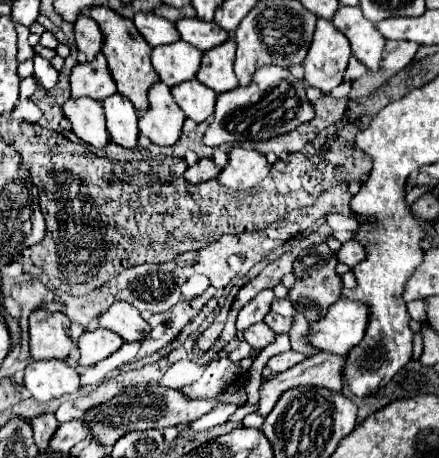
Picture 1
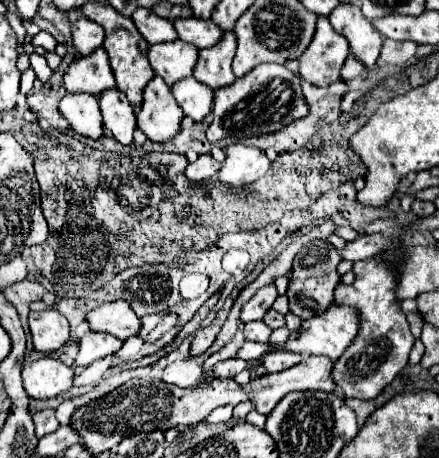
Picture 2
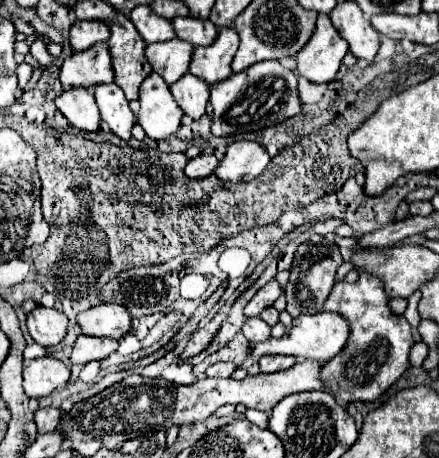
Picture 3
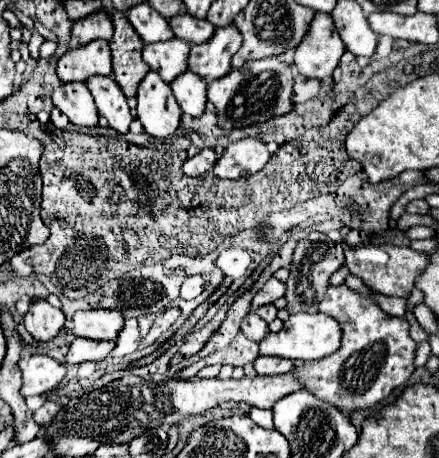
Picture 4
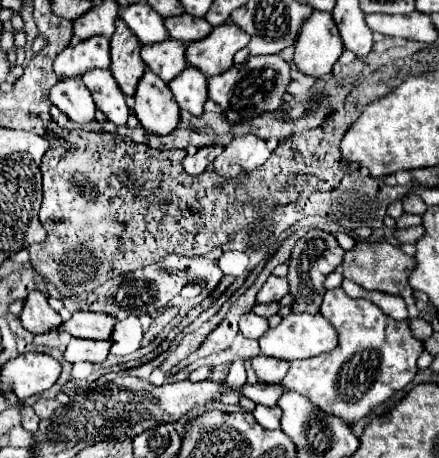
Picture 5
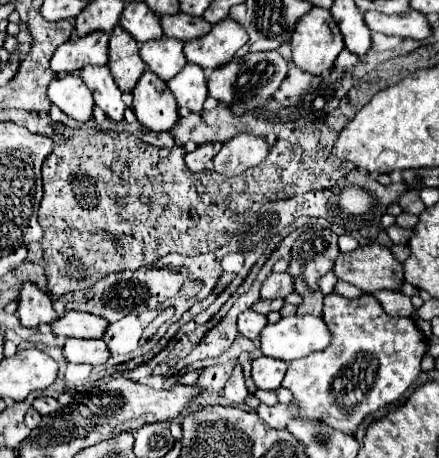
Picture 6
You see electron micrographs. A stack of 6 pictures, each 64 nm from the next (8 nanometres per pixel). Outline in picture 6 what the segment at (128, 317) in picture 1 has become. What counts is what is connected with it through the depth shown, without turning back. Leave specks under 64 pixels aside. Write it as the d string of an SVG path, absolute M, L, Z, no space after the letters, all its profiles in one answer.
M66 312L56 322L50 324L56 336L72 336L72 338L102 338L108 322L94 314L86 312Z

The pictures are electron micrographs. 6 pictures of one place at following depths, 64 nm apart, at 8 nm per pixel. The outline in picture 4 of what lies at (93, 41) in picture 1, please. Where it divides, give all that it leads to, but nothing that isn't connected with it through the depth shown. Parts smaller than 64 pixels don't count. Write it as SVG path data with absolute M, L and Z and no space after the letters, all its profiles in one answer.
M104 8L100 12L92 12L92 16L76 20L74 28L72 28L72 36L76 38L76 42L80 46L88 44L88 42L92 42L96 38L110 40L112 32L114 32L114 28L112 28L112 16Z

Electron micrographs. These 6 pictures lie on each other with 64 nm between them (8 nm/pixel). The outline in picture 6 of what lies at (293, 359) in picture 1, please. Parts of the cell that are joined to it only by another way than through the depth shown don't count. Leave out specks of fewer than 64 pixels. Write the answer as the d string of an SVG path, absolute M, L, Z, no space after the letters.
M260 356L252 362L252 380L260 390L276 390L286 374L286 362Z

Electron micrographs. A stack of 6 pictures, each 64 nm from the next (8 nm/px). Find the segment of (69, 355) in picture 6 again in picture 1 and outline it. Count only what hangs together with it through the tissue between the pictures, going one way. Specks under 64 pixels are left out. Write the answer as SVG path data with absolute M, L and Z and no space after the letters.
M98 328L94 332L84 332L78 340L80 346L80 364L82 366L94 366L98 360L114 354L124 340L110 330Z

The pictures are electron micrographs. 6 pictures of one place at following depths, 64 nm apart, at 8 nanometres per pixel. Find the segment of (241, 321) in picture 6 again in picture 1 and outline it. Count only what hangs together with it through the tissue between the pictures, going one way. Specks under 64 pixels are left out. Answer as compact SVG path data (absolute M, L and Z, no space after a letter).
M260 322L260 324L252 324L252 328L244 330L244 340L246 340L250 346L258 348L258 350L266 348L274 338L275 333L270 330L264 322Z

